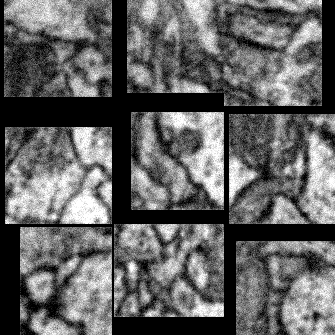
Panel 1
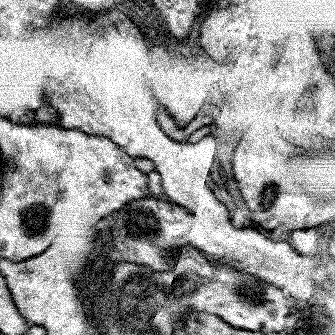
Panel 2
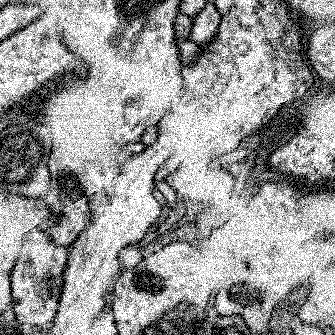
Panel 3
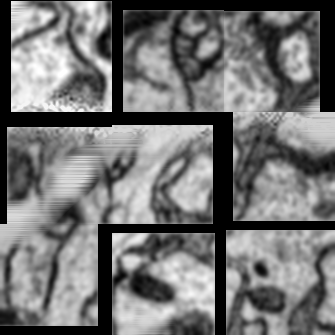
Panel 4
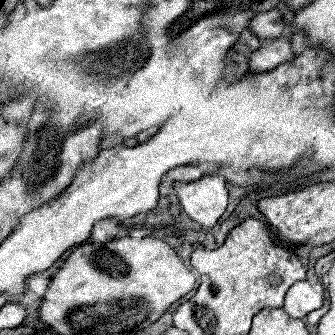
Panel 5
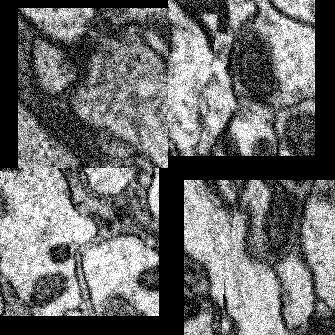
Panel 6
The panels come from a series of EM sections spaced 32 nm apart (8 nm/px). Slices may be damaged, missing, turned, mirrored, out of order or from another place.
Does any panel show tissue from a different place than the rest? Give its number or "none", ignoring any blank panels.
1

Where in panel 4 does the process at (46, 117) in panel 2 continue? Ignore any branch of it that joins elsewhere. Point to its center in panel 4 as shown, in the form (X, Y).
(190, 66)

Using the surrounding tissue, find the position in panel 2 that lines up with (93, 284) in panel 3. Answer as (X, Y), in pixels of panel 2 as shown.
(260, 251)

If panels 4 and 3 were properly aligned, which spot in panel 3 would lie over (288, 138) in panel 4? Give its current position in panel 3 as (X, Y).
(284, 164)

